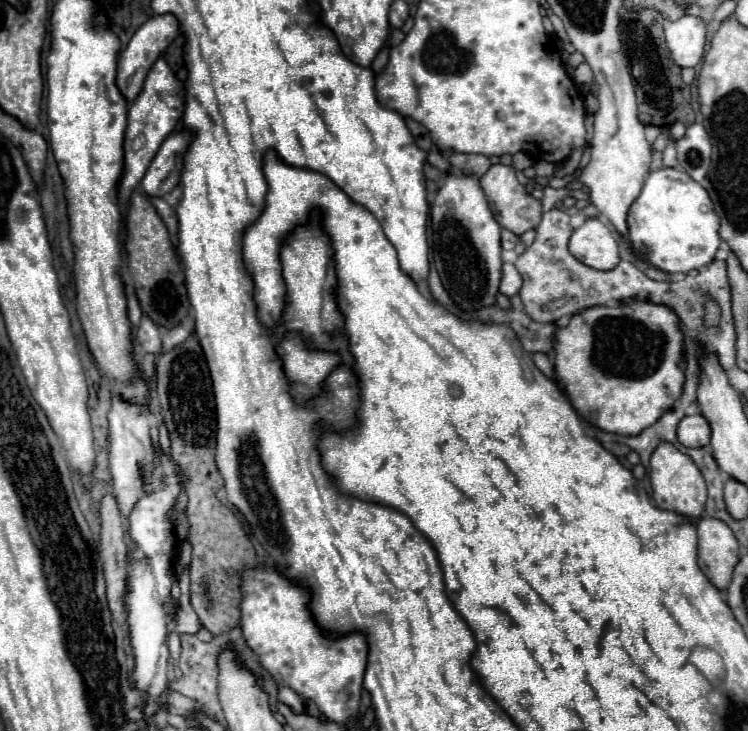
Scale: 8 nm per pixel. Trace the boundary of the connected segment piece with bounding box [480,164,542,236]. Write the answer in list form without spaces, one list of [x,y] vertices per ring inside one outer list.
[[[494,164],[482,178],[480,178],[480,186],[488,198],[488,204],[494,212],[494,218],[498,220],[500,226],[512,230],[516,236],[524,234],[530,228],[536,228],[540,218],[542,218],[542,206],[538,200],[534,200],[532,196],[526,194],[524,186],[516,180],[516,172],[512,166],[504,166],[504,164]]]

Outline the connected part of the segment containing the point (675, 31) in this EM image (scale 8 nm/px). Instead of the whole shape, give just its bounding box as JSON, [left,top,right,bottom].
[664,14,706,68]

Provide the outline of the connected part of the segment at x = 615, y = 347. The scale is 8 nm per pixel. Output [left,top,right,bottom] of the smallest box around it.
[554,302,684,436]

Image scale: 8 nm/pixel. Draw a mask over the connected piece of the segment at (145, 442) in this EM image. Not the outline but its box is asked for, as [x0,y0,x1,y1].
[108,394,154,518]

